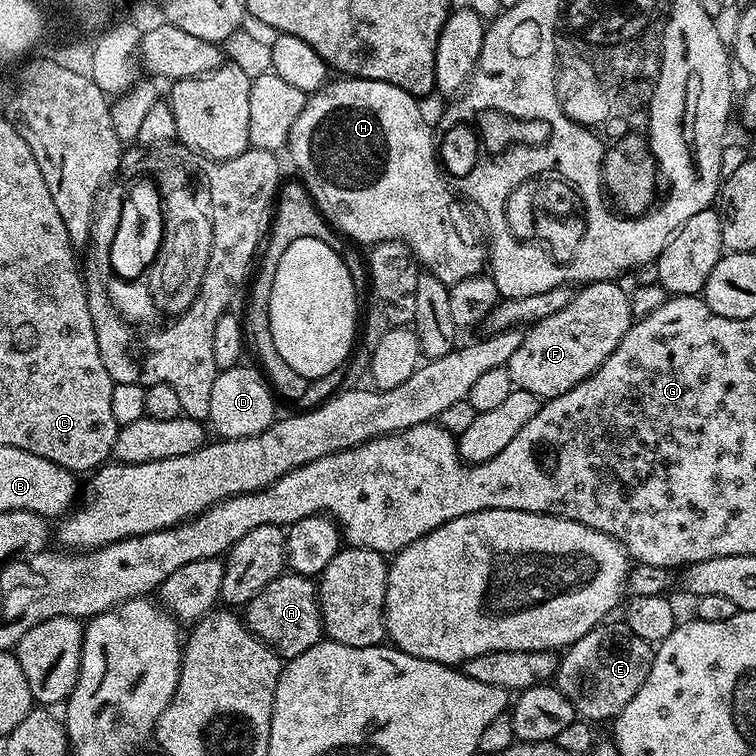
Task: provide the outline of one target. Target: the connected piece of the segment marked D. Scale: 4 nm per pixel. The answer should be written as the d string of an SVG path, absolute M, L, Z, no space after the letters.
M241 362L234 368L217 371L214 386L210 393L210 414L207 423L217 433L217 437L226 440L250 438L254 434L262 434L272 424L276 423L277 397L270 387L263 371L259 367L247 368L247 363Z

